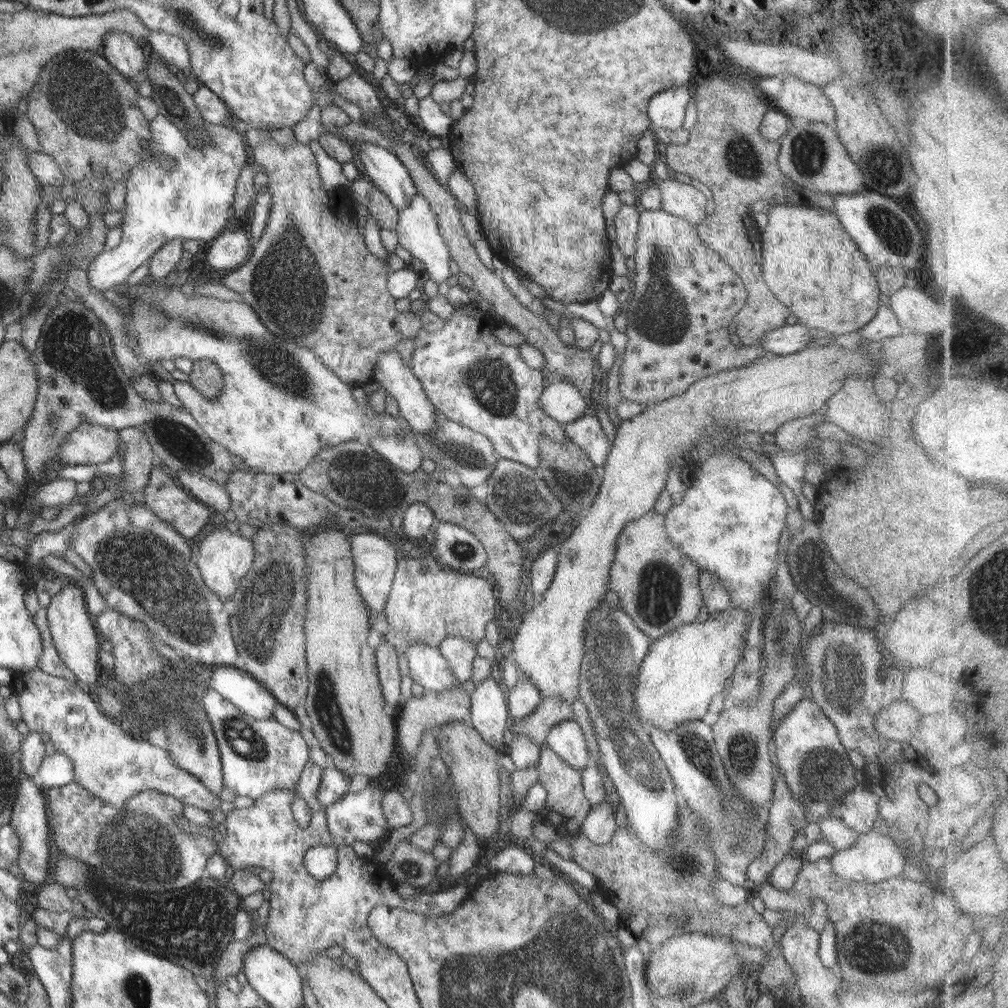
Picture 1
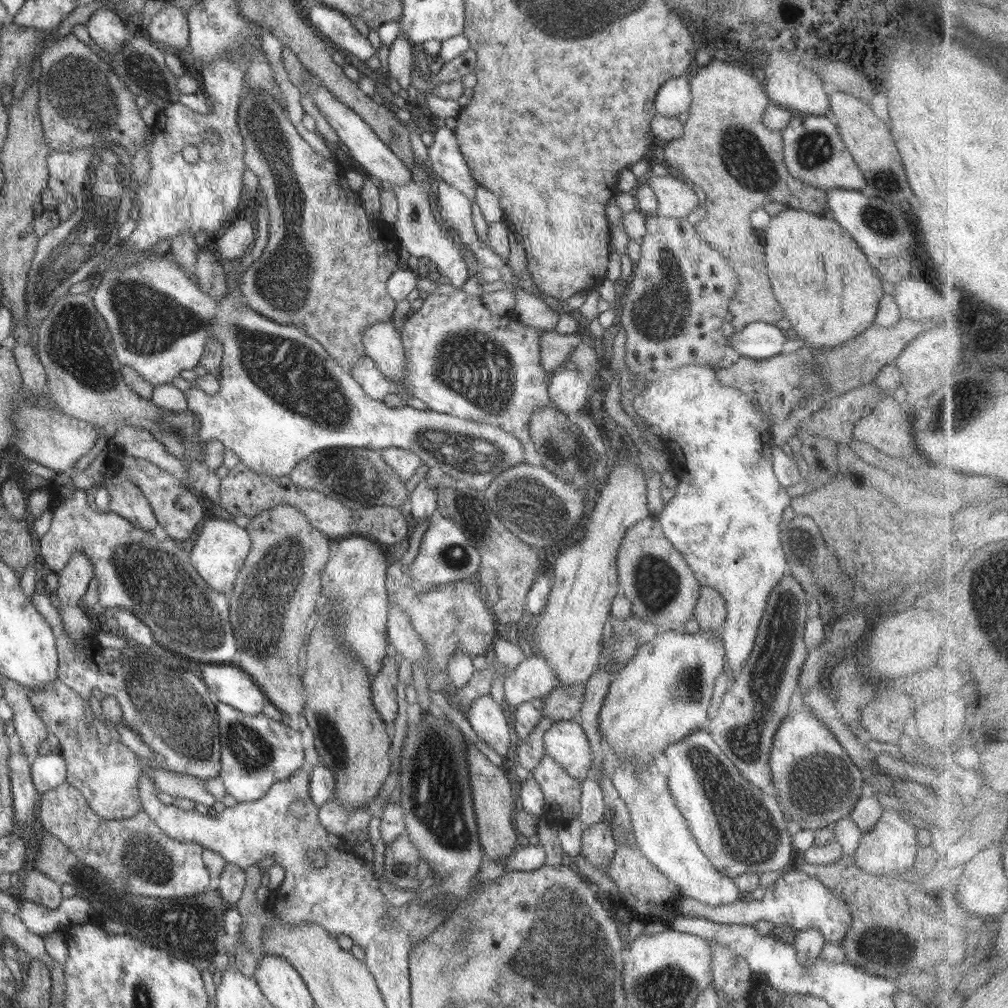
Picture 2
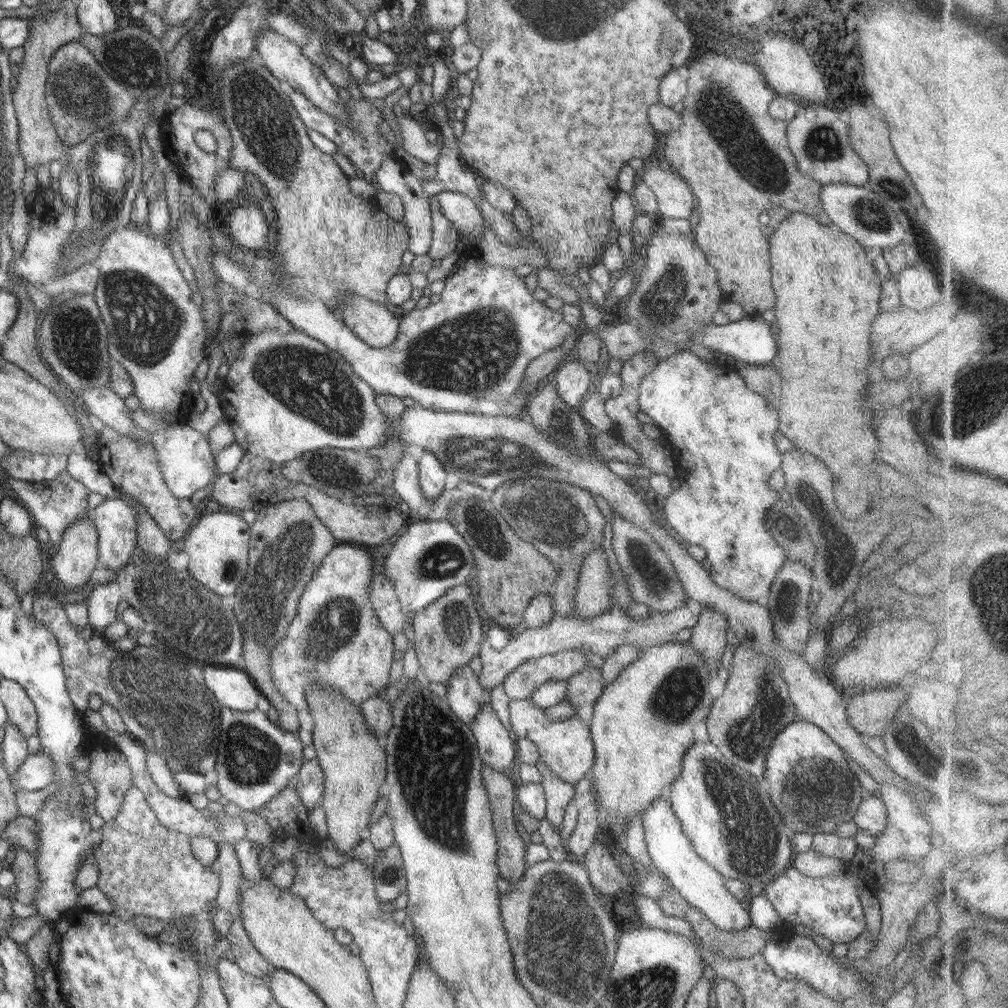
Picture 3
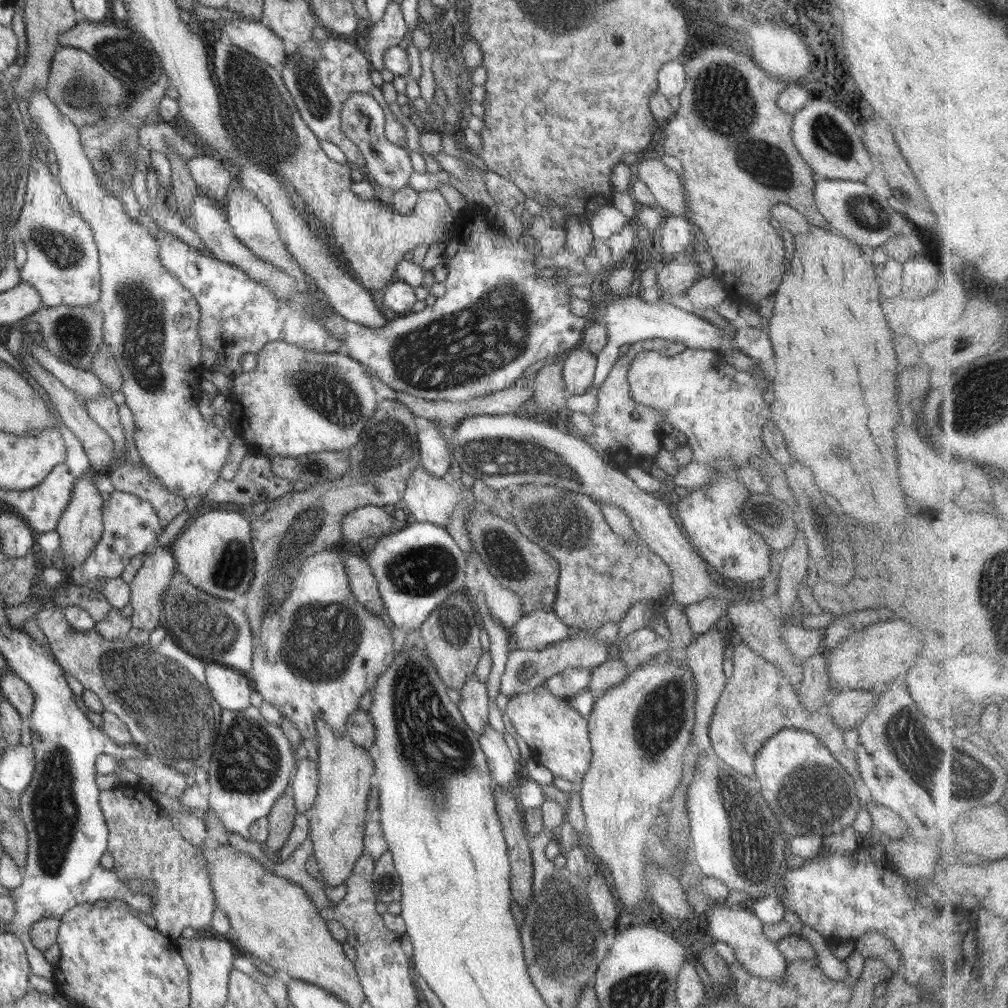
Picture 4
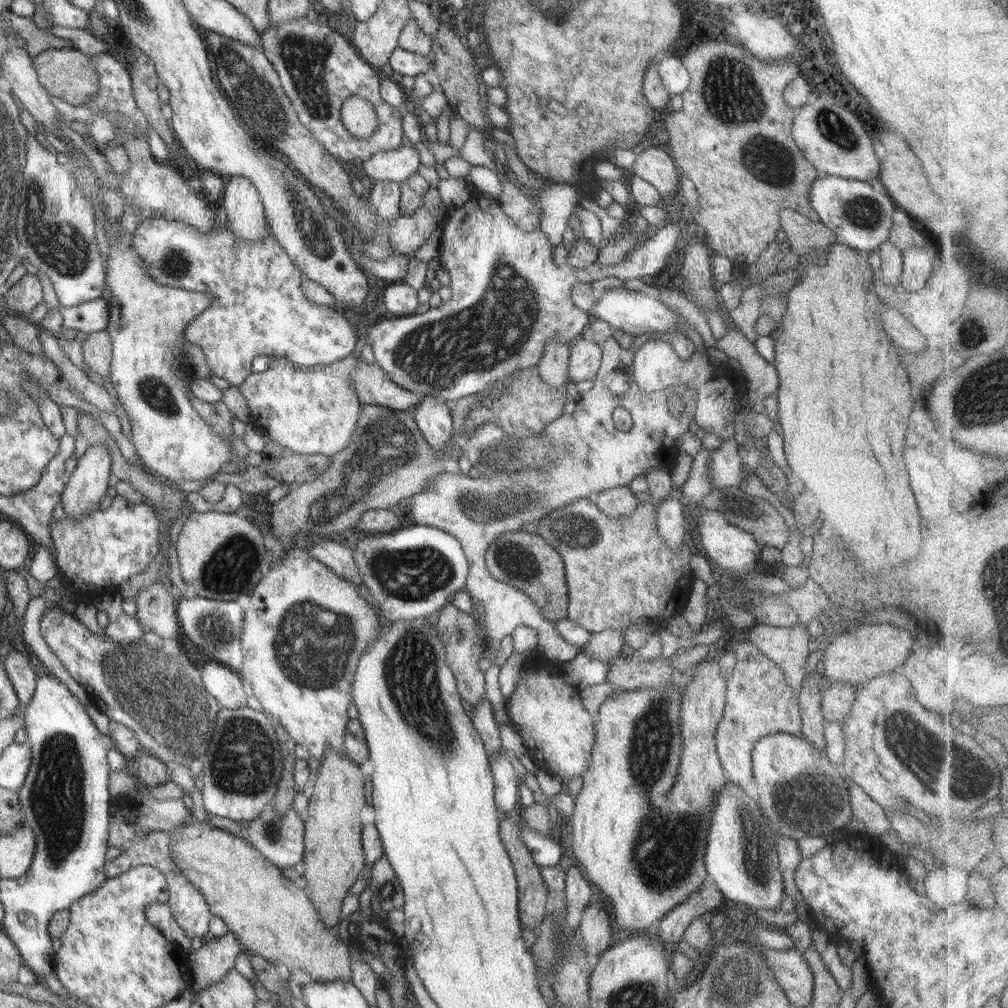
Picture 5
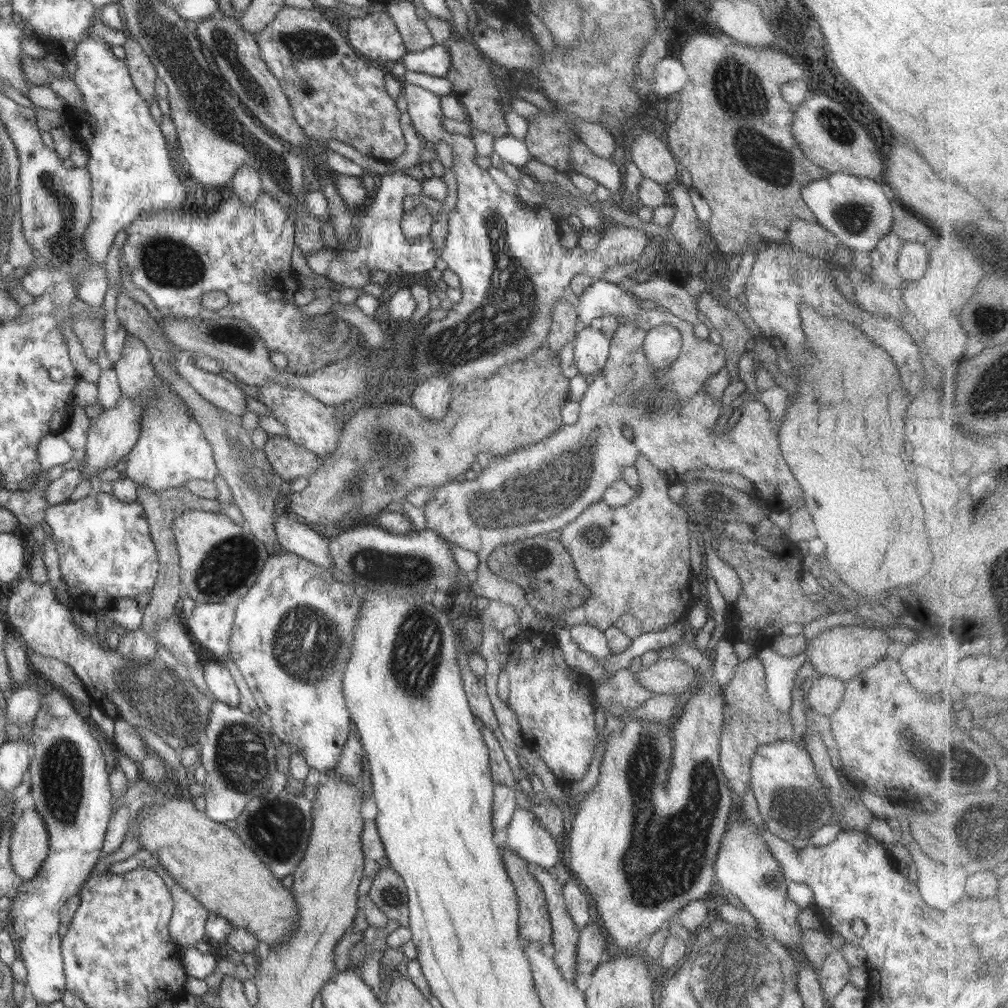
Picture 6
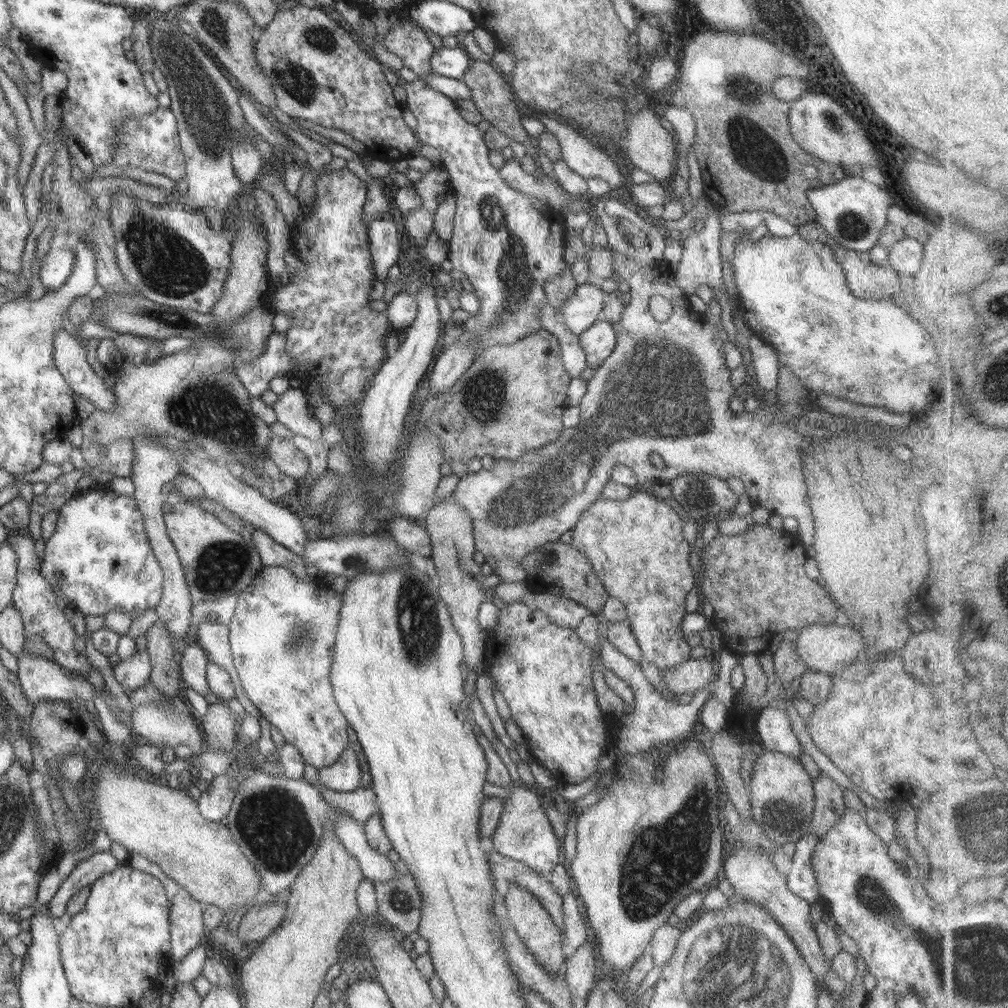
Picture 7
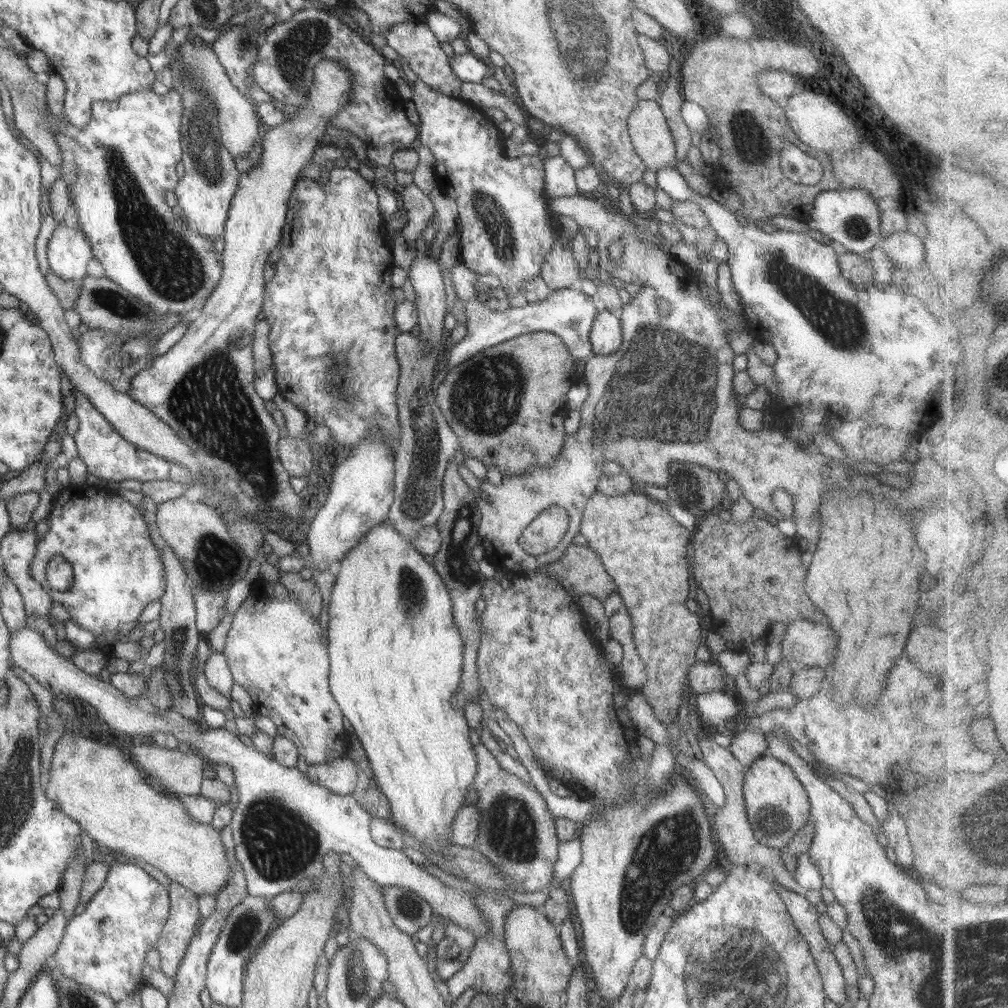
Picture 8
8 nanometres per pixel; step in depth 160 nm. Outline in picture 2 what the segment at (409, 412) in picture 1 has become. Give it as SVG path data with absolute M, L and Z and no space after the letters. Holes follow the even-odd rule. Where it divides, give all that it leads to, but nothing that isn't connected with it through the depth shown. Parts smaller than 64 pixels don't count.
M392 319L367 328L363 343L365 354L377 364L383 376L392 382L405 380L405 348Z

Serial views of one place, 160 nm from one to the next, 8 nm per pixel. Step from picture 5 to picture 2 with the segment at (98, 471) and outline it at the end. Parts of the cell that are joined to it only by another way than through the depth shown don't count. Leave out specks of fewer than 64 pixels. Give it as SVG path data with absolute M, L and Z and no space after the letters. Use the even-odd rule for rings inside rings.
M77 552L58 575L56 594L65 632L73 642L91 638L92 622L86 616L86 609L80 599L86 594L90 580L95 577L91 560L83 552Z

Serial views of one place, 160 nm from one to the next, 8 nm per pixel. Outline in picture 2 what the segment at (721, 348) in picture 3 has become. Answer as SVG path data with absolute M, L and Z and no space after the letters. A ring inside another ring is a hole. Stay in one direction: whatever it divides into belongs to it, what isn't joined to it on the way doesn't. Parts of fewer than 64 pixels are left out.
M754 322L729 337L731 347L740 356L764 360L780 355L782 345L791 337L789 332L764 322Z

